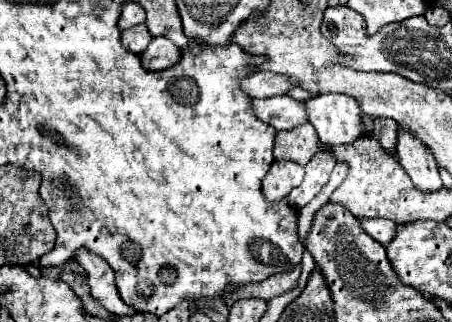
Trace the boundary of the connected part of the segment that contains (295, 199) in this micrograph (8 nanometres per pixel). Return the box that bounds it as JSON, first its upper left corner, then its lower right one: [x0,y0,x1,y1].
[289,147,337,209]

